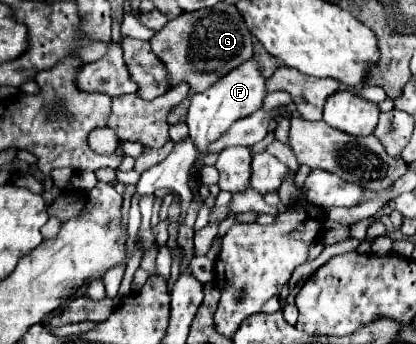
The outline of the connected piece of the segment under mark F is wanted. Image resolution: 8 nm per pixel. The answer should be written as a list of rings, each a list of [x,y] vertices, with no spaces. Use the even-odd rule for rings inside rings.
[[[249,59],[241,67],[235,67],[233,71],[229,71],[225,77],[221,77],[217,83],[213,83],[207,91],[191,95],[187,125],[189,125],[189,137],[193,139],[193,143],[199,149],[199,157],[207,155],[209,143],[219,139],[229,129],[231,123],[261,109],[265,95],[267,95],[265,77],[261,75],[255,59]]]

